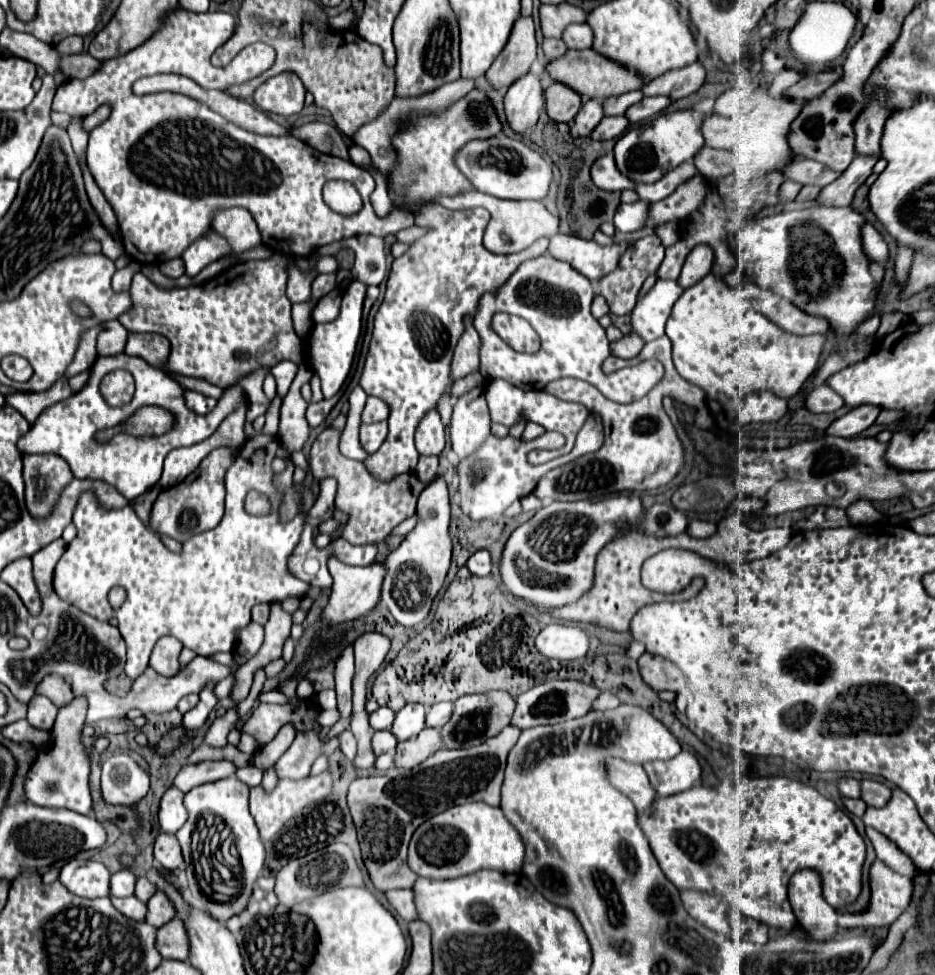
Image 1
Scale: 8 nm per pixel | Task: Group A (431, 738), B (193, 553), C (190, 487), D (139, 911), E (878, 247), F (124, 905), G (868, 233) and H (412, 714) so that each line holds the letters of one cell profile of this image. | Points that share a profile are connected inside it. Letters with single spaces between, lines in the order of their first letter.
A
B
C
D F
E G
H

